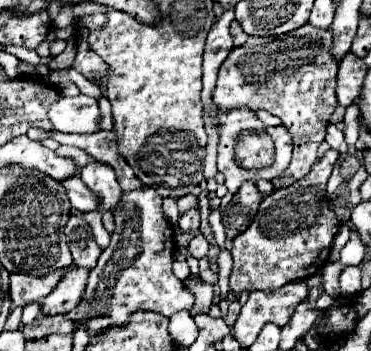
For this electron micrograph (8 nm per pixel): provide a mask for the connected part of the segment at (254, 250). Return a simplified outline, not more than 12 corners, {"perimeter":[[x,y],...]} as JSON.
{"perimeter":[[336,150],[266,196],[234,238],[231,327],[248,290],[314,276],[338,218]]}

